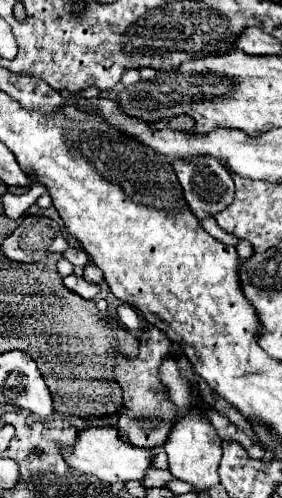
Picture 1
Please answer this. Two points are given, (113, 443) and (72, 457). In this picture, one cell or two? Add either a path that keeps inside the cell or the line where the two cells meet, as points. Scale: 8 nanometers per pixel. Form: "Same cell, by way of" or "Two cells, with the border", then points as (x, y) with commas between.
Same cell, by way of (95, 462)

